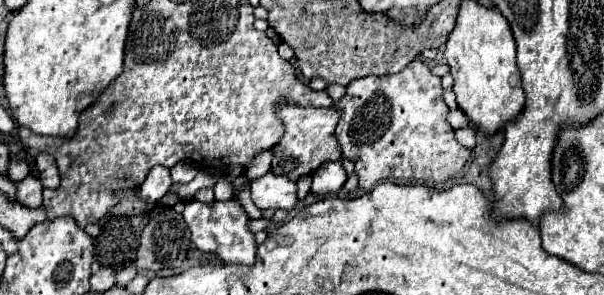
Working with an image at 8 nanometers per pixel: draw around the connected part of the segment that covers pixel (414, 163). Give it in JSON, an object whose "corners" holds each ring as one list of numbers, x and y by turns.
{"corners":[[412,60,398,74,352,80,346,86,346,94,336,102,336,106,340,106,336,138,342,150,342,158,352,160,356,166,360,190,372,190,382,180,408,180,414,184,440,186,450,176,460,172,460,168,470,158,470,150,466,150,456,140,454,128,446,120,450,108,442,98,442,80,434,76,422,60]]}

